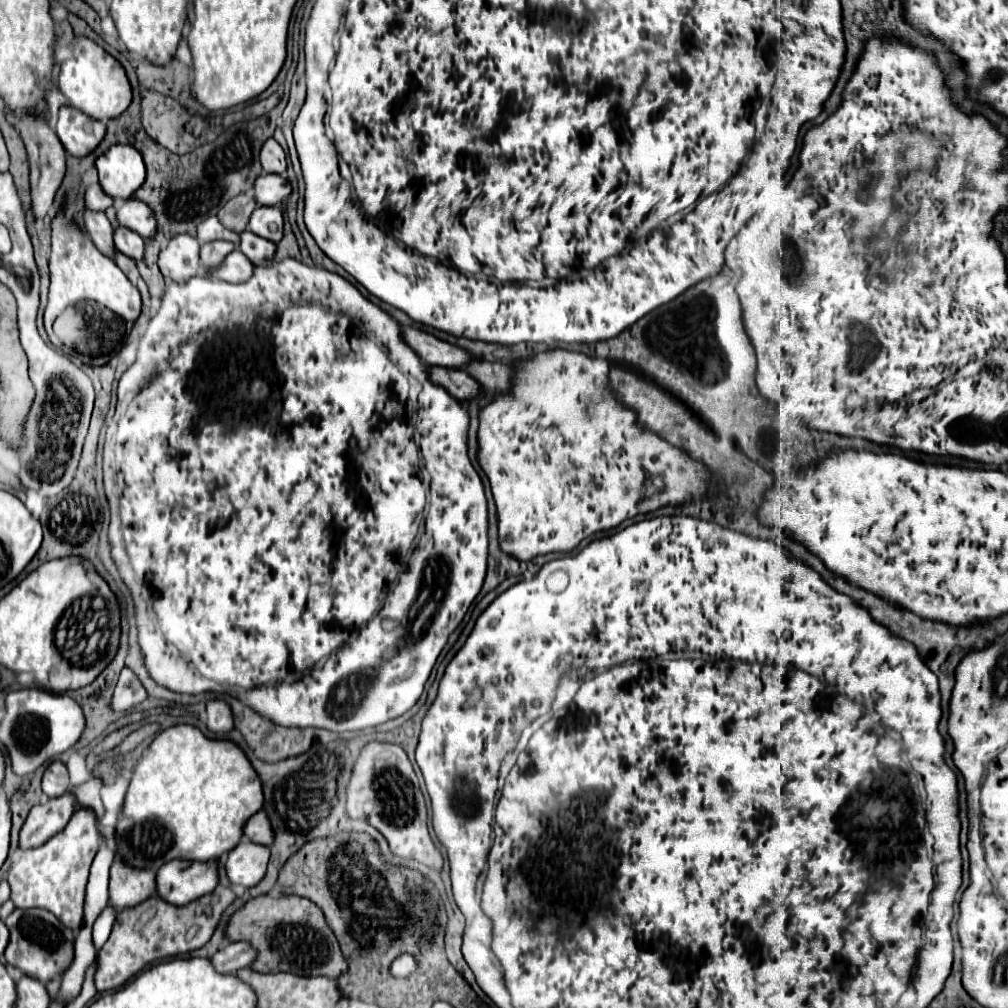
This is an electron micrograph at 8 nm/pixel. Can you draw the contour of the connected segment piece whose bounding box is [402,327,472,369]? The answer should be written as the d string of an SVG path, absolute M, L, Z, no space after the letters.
M402 327L402 339L416 351L416 355L424 365L462 369L472 359L472 355L466 353L464 349L440 341L434 335L414 327Z

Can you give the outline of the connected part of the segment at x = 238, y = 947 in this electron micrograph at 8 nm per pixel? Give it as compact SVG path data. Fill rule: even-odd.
M228 943L224 949L212 955L210 963L218 973L236 973L238 969L248 967L252 963L254 951L248 943Z

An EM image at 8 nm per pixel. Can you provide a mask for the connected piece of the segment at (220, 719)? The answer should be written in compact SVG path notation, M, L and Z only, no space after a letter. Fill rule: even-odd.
M208 701L208 729L214 733L228 733L234 727L232 709L226 701Z

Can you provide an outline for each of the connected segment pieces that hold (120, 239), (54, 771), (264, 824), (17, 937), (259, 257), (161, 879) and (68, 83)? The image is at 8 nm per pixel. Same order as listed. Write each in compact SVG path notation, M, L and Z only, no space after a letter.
M118 227L114 231L114 243L120 253L124 253L126 257L130 257L134 261L140 261L144 257L144 239L140 235L136 235L132 229Z
M52 761L46 771L44 771L44 779L42 779L42 791L48 797L60 797L68 791L68 771L66 765L62 761Z
M258 811L256 815L252 815L244 827L244 837L260 843L260 845L272 845L274 843L274 833L272 833L272 823L268 819L266 811Z
M14 909L6 925L10 929L10 943L4 957L18 967L24 975L30 975L42 983L48 983L58 973L64 973L74 959L74 933L68 931L50 911L44 909Z
M244 231L240 235L240 251L254 263L254 265L262 265L268 267L272 263L272 257L276 253L276 245L270 243L268 239L262 239L250 231Z
M170 861L158 869L158 897L172 905L186 905L208 895L218 885L218 861Z
M86 37L78 39L78 43L74 45L74 57L66 59L66 63L62 65L58 87L66 95L72 107L100 121L120 117L132 103L132 87L130 87L124 67L98 43Z

